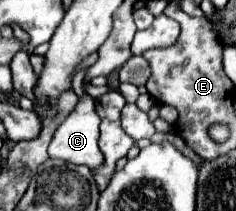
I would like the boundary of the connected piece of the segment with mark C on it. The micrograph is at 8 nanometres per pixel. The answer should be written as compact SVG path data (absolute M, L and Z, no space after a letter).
M84 96L70 112L70 116L54 132L48 146L50 158L66 160L72 164L86 164L90 170L104 164L98 146L101 119L94 112L94 98Z

